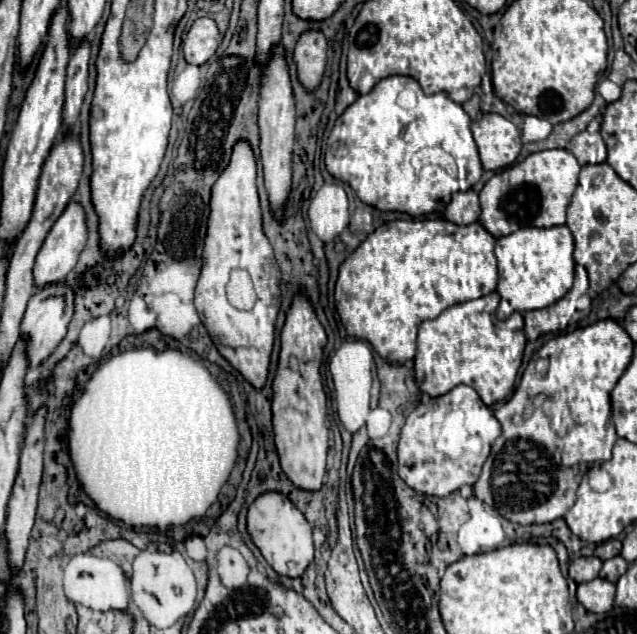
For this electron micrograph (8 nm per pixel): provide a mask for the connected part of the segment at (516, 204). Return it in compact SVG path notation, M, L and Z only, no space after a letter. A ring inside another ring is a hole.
M544 150L534 152L522 162L504 168L502 172L494 174L484 188L480 190L480 224L494 236L502 238L510 232L516 232L524 226L536 228L550 228L560 226L566 222L566 208L578 184L580 164L576 162L574 154L568 150ZM528 176L552 176L540 180L528 180Z

